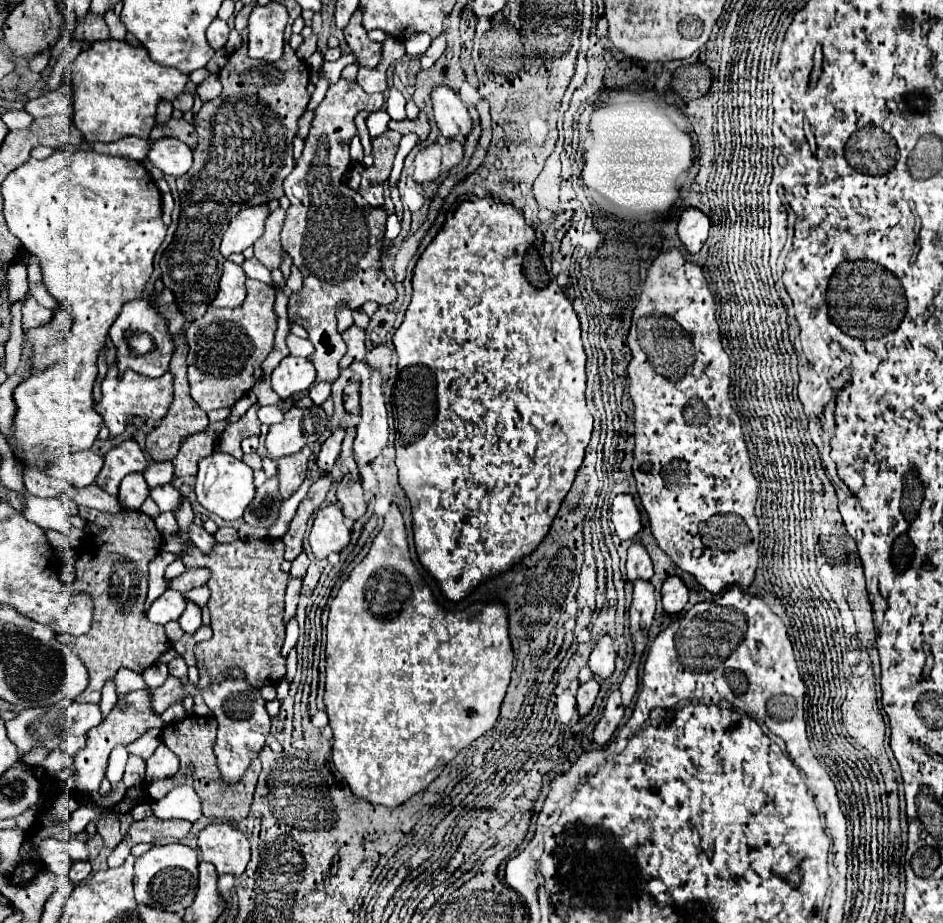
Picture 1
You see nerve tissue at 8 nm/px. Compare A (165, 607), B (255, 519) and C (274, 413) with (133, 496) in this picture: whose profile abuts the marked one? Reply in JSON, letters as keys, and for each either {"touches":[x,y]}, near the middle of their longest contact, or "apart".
{"A":"apart","B":"apart","C":"apart"}

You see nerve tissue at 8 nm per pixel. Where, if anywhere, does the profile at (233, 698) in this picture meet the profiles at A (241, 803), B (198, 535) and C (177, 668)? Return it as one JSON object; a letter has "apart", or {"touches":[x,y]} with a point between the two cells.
{"A":{"touches":[216,758]},"B":"apart","C":"apart"}

